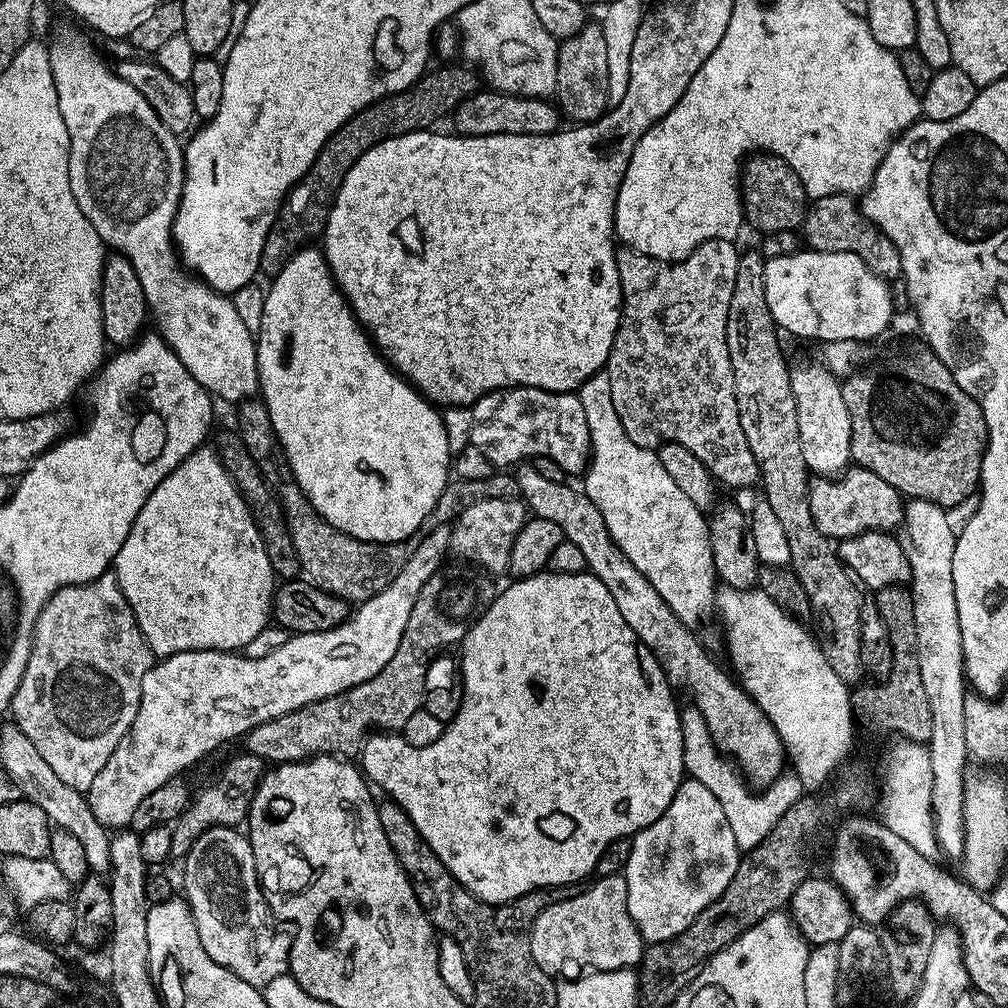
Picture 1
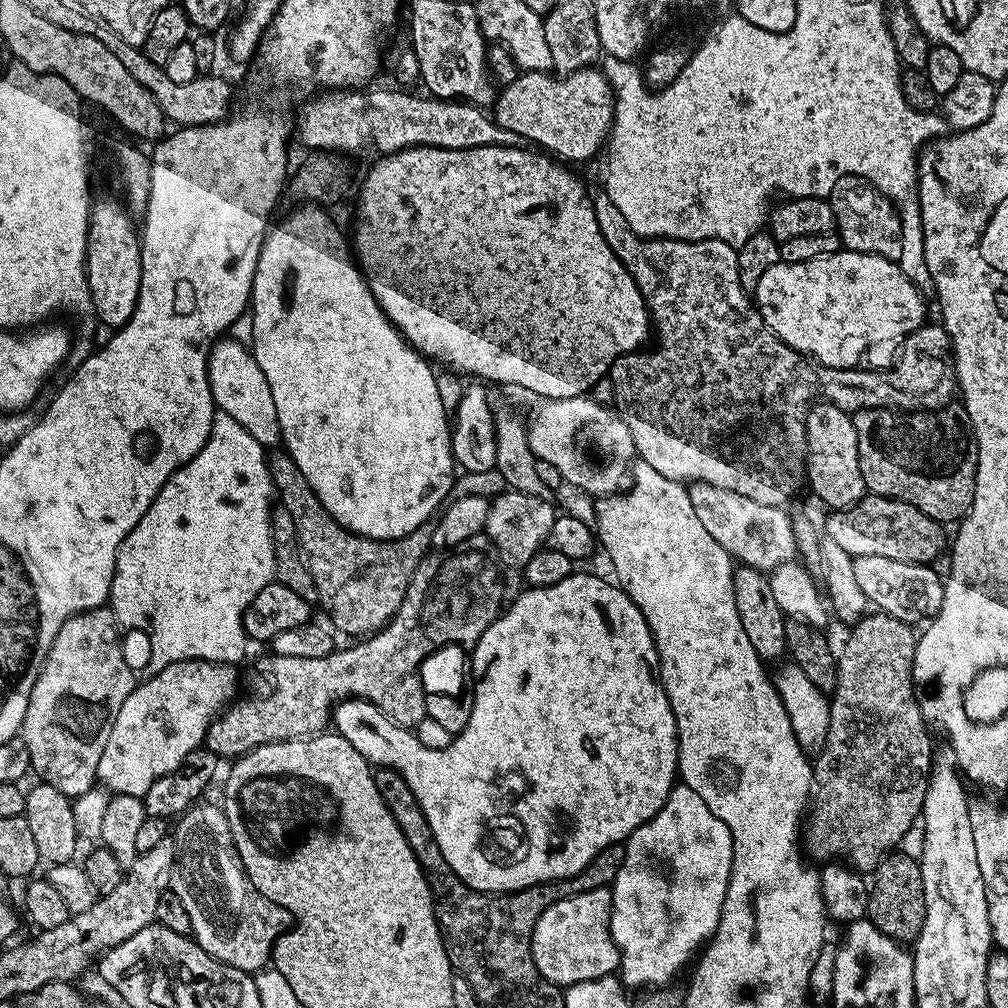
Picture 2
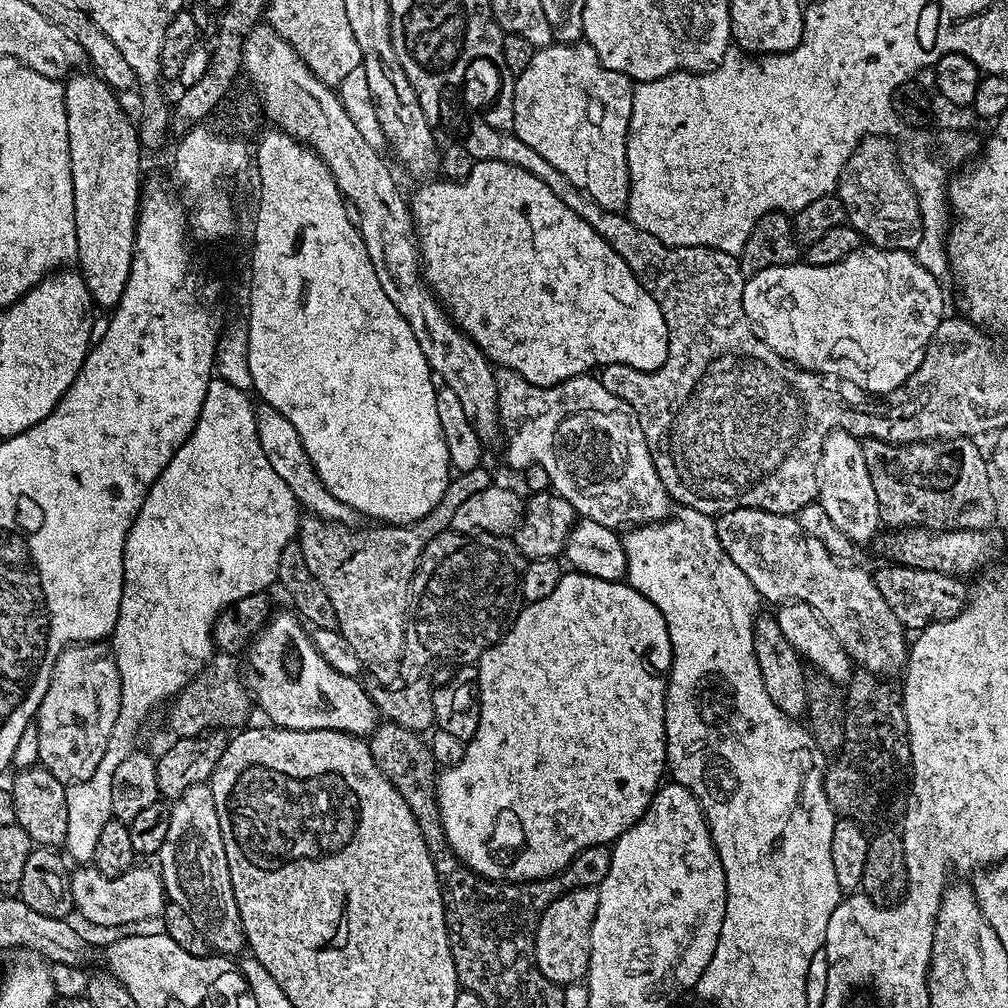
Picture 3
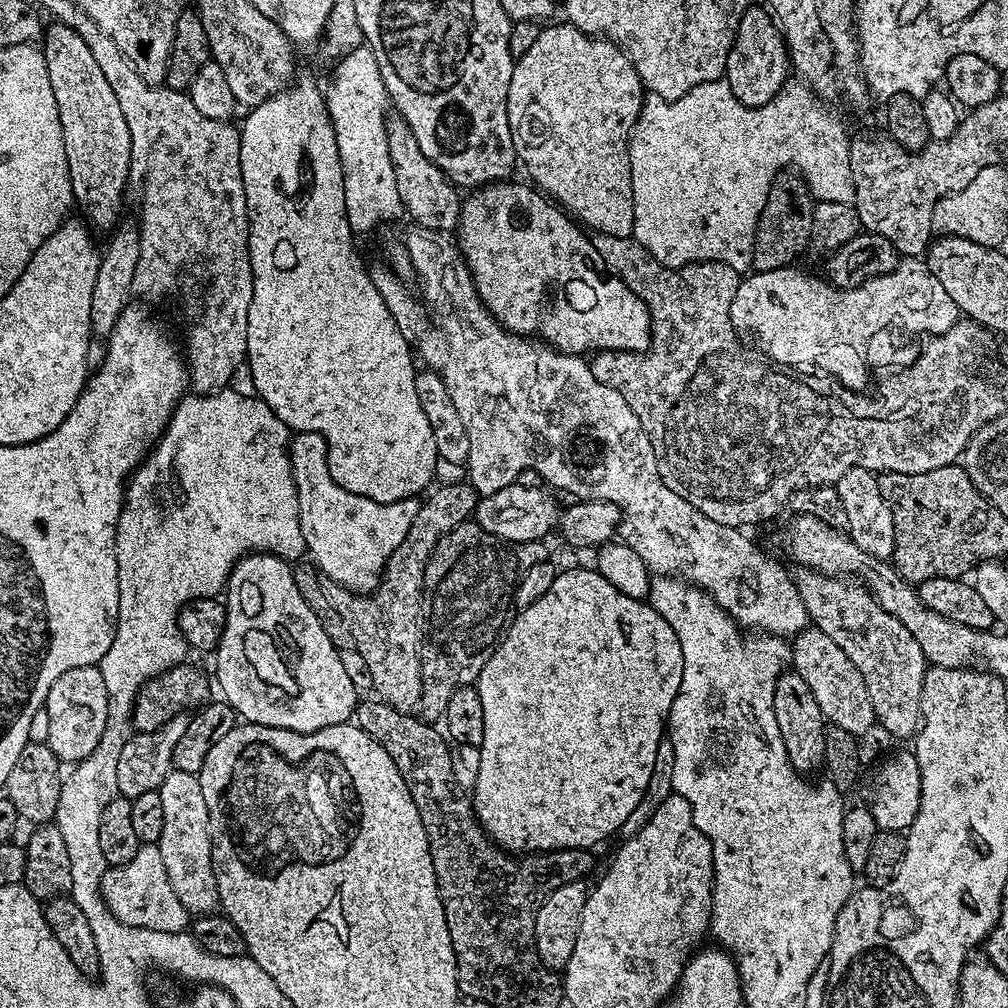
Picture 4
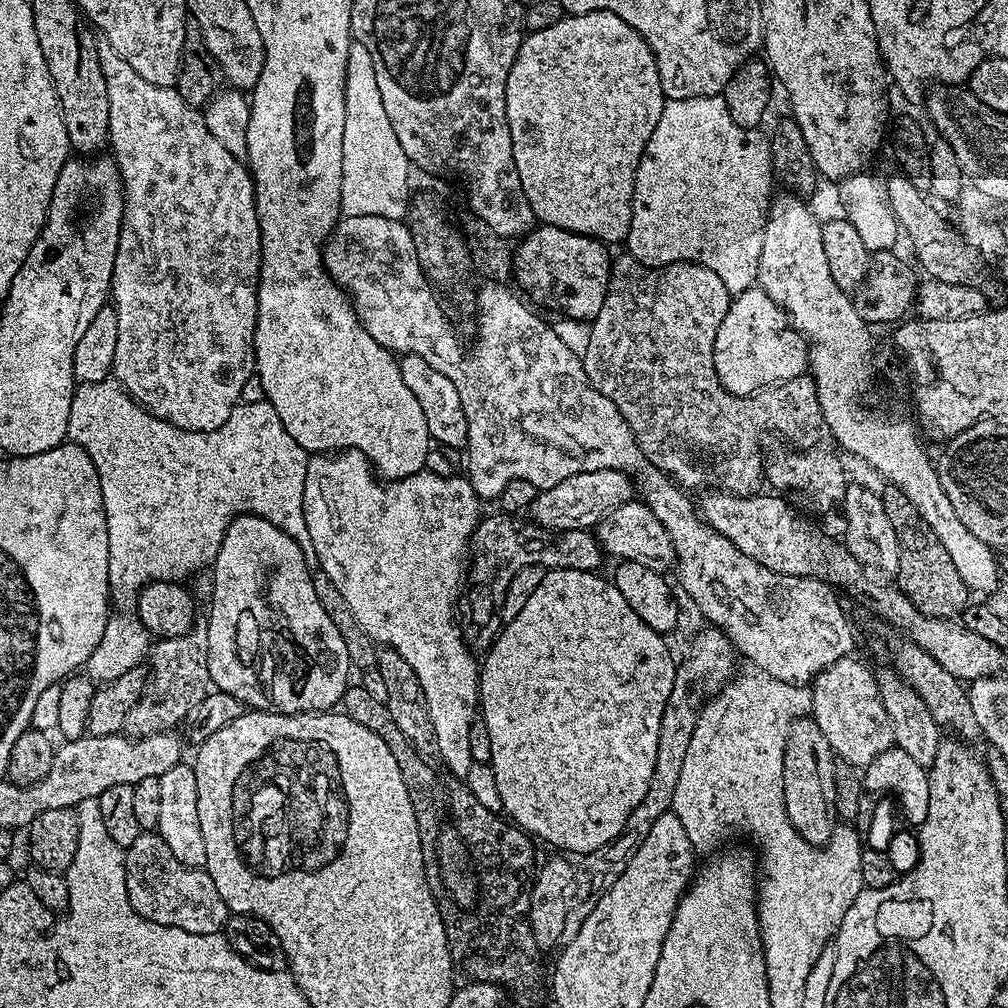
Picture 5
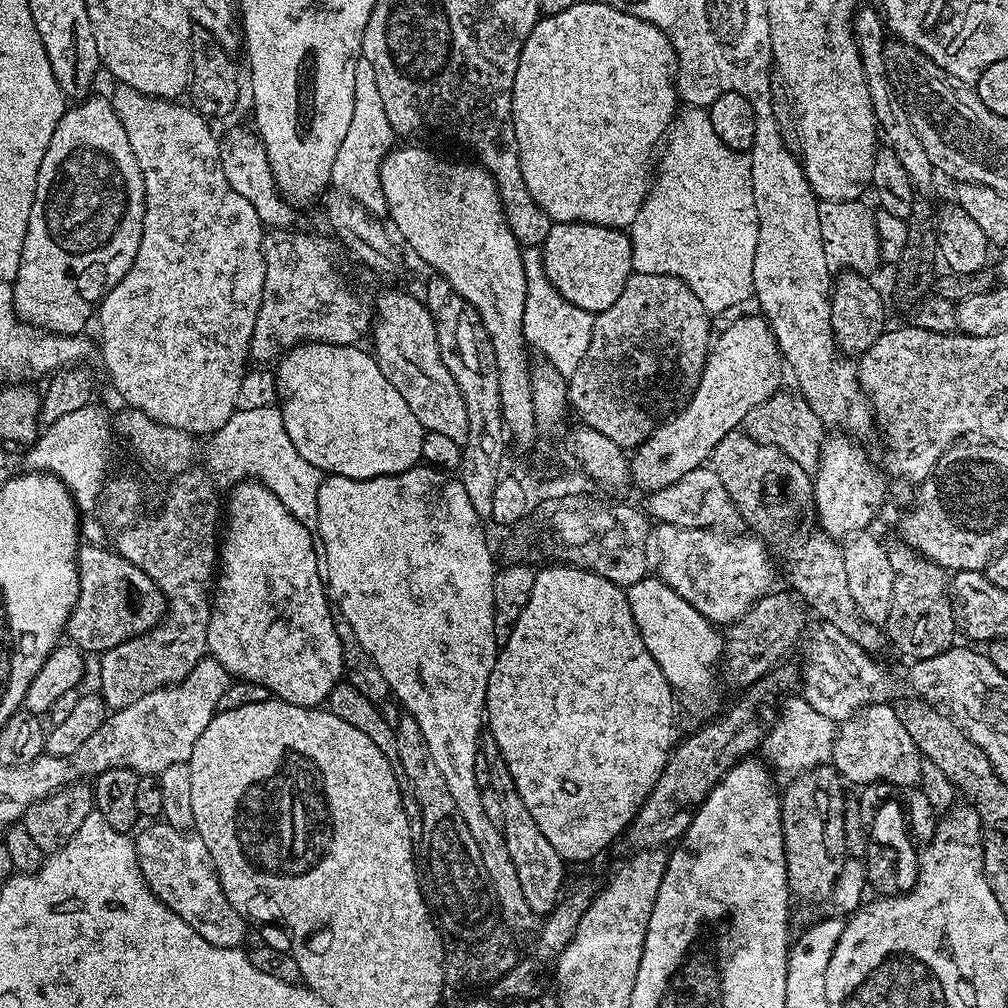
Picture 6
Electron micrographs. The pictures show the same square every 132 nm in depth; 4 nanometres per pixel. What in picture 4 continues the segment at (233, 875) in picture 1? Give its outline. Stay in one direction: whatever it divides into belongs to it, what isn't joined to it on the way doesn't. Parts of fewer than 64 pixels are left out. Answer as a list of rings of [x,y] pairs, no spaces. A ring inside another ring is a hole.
[[[171,771],[162,782],[159,791],[162,810],[166,810],[166,826],[162,826],[159,850],[162,862],[166,862],[166,874],[174,894],[192,914],[212,914],[217,911],[220,895],[212,865],[212,839],[208,833],[206,798],[202,798],[202,786],[195,772]]]

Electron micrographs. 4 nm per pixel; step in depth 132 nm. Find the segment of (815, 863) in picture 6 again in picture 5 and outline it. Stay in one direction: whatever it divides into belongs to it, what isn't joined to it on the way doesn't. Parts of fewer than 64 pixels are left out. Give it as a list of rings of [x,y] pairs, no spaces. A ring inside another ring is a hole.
[[[811,715],[795,717],[788,726],[782,770],[786,814],[802,839],[817,846],[827,845],[838,823],[835,808],[837,761],[838,757],[830,742],[826,742],[826,734],[822,734],[818,722]]]

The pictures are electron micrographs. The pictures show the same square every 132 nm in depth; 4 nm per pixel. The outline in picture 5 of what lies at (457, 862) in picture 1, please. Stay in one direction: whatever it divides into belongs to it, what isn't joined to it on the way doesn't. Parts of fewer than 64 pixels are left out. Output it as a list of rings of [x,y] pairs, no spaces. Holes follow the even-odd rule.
[[[247,514],[238,516],[226,530],[222,538],[222,546],[210,568],[216,573],[212,576],[212,609],[208,612],[206,623],[208,626],[208,665],[215,691],[234,694],[234,698],[244,701],[249,709],[257,712],[281,712],[289,716],[299,712],[326,712],[335,709],[343,701],[344,692],[350,686],[350,679],[348,680],[350,665],[346,654],[346,642],[342,642],[342,634],[338,626],[330,622],[330,614],[322,610],[322,602],[318,602],[318,594],[314,594],[313,569],[310,567],[310,561],[302,554],[298,542],[294,542],[290,534],[278,530],[278,526],[274,526],[272,522],[266,522],[266,518]],[[557,566],[545,571],[542,582],[538,582],[538,590],[530,594],[530,599],[526,606],[522,606],[518,615],[501,627],[500,635],[493,640],[491,648],[487,649],[485,656],[488,657],[479,665],[478,708],[486,722],[486,730],[490,730],[490,763],[494,770],[494,779],[498,781],[498,795],[504,803],[503,815],[529,836],[537,841],[545,840],[546,843],[553,844],[561,853],[583,854],[598,850],[598,846],[606,846],[623,832],[631,812],[646,797],[658,753],[662,710],[665,709],[666,700],[674,687],[677,661],[672,660],[672,652],[664,641],[667,639],[646,626],[646,622],[642,622],[642,618],[638,618],[638,614],[630,610],[630,602],[622,598],[611,579],[603,580],[596,576],[600,574],[595,571],[584,572],[579,566],[564,567]]]

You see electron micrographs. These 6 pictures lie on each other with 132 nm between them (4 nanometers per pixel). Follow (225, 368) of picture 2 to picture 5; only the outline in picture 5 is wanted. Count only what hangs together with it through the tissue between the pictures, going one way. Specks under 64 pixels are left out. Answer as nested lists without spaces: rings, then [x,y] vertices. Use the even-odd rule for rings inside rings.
[[[355,450],[312,454],[308,458],[304,513],[310,542],[314,542],[315,563],[338,586],[338,594],[346,598],[356,625],[366,630],[377,645],[393,648],[410,665],[410,670],[418,674],[418,682],[426,694],[430,722],[434,722],[439,759],[444,759],[447,771],[456,778],[470,774],[470,726],[477,719],[480,699],[478,660],[472,657],[473,649],[461,625],[460,628],[456,625],[456,603],[464,580],[466,584],[466,557],[476,525],[482,520],[480,507],[480,497],[463,475],[439,476],[425,470],[402,480],[381,482],[367,458]]]

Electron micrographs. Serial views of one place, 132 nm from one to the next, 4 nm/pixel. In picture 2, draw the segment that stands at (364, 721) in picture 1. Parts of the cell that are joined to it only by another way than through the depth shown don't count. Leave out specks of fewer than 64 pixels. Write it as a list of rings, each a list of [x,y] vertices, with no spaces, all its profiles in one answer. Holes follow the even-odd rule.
[[[483,534],[466,538],[466,542],[458,542],[458,546],[453,548],[429,551],[412,575],[402,606],[379,632],[359,642],[349,643],[352,645],[345,652],[334,650],[322,658],[286,658],[275,654],[258,657],[248,676],[252,693],[231,701],[213,720],[208,733],[204,735],[203,747],[209,748],[217,758],[235,758],[270,742],[303,740],[305,736],[315,736],[329,727],[332,709],[337,703],[349,698],[370,702],[395,724],[415,729],[416,724],[426,718],[424,687],[420,677],[422,662],[436,649],[457,643],[456,620],[468,620],[469,641],[475,642],[500,617],[506,607],[504,568],[505,561],[497,555],[496,547]]]

